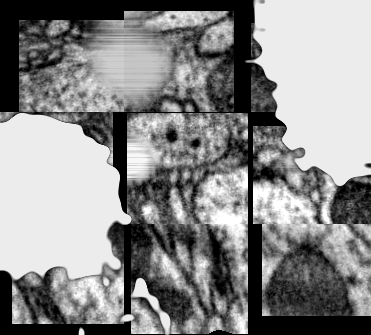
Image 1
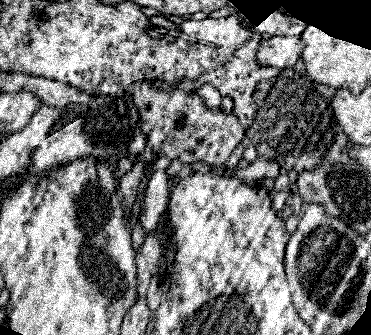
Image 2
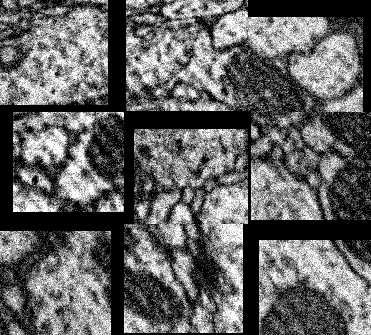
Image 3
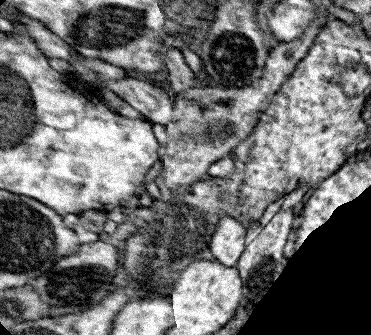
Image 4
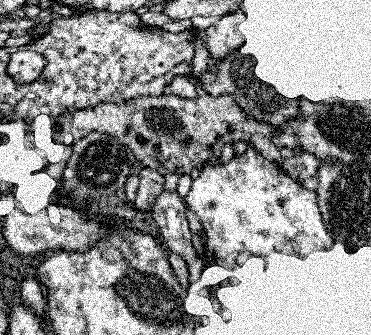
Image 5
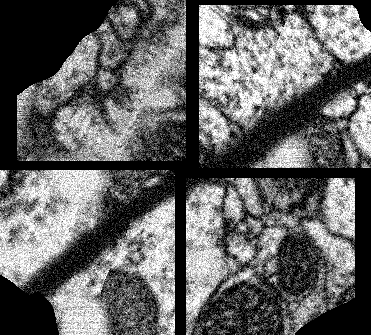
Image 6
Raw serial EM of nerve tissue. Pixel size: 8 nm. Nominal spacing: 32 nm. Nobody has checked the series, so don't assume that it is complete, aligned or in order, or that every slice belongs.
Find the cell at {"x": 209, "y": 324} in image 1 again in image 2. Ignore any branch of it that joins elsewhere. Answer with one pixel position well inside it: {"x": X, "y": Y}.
{"x": 133, "y": 329}

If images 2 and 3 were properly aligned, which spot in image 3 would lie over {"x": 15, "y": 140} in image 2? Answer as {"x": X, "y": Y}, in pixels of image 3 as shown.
{"x": 62, "y": 175}

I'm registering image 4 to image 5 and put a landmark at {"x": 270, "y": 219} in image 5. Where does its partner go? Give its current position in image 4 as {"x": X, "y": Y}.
{"x": 75, "y": 166}

